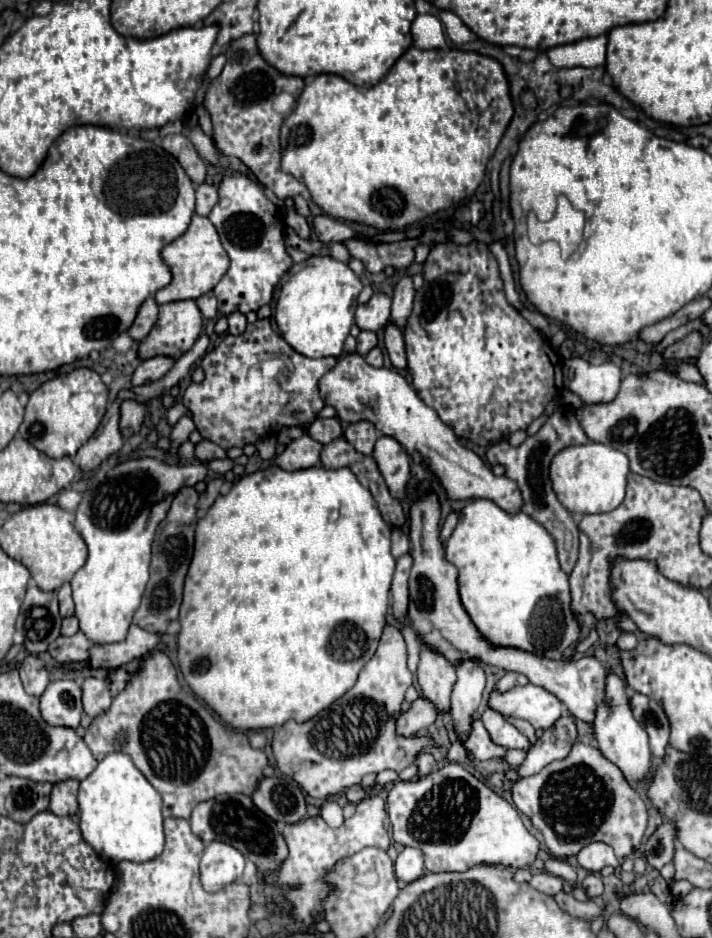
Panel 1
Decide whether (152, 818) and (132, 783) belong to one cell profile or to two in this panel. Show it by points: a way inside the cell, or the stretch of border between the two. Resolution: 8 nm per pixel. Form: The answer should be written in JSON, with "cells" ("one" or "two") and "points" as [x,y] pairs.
{"cells":"one","points":[[141,801]]}

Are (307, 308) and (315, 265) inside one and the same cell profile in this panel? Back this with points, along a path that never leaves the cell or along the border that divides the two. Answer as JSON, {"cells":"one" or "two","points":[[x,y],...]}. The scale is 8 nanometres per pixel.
{"cells":"one","points":[[316,283]]}

